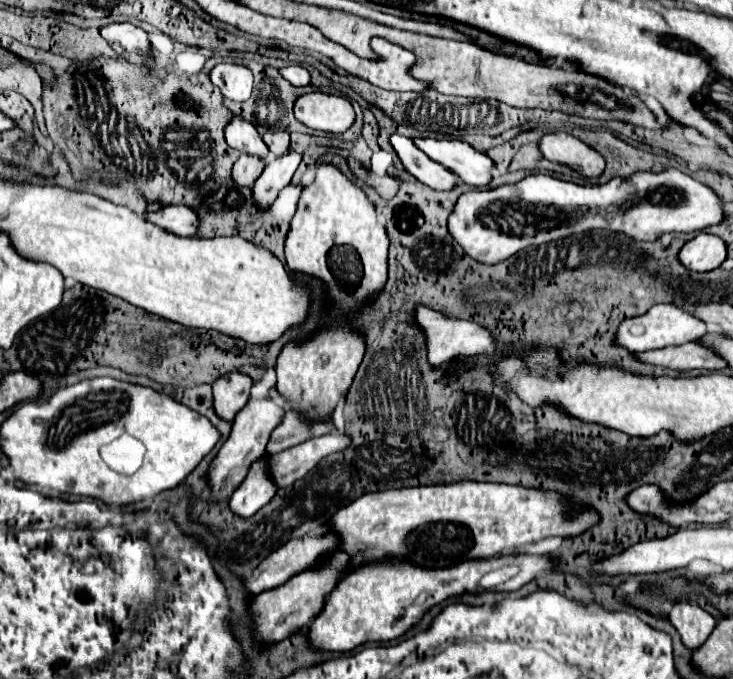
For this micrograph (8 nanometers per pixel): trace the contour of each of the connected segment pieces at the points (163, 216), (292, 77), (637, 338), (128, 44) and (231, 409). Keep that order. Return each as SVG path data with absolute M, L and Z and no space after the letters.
M166 205L156 213L146 213L146 219L150 223L156 223L158 227L164 227L166 231L172 231L176 235L192 237L198 233L200 219L196 211L184 205Z
M288 65L288 67L282 67L280 73L292 83L292 85L310 85L310 73L300 67L300 65Z
M658 303L650 307L644 315L623 320L618 327L616 343L634 353L642 353L642 351L652 351L652 349L662 349L668 345L682 345L682 343L698 341L702 339L704 333L706 333L706 323L702 319L696 319L696 315L690 315L688 311L676 305Z
M110 23L100 27L100 35L110 43L110 47L132 63L144 63L150 53L148 33L134 23Z
M244 373L222 375L212 387L212 405L216 415L224 421L232 421L234 415L248 403L250 387L252 379Z

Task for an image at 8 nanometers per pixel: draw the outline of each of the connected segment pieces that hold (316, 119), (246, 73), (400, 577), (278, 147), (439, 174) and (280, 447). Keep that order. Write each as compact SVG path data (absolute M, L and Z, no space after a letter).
M312 91L296 99L294 115L300 123L330 133L342 133L354 123L354 109L350 101L322 91Z
M218 63L210 71L212 83L226 99L246 101L252 93L252 71L238 63Z
M506 555L480 561L464 561L446 569L424 569L404 559L360 567L358 571L346 575L336 585L336 591L328 595L320 615L316 615L306 629L308 643L316 651L346 653L370 641L394 641L402 637L408 629L418 625L424 613L434 605L450 597L458 597L462 593L474 593L478 581L486 573L508 565L518 567L518 573L512 579L496 585L494 591L516 591L528 581L532 581L540 571L552 569L554 561L544 555Z
M278 131L278 133L268 133L268 149L274 157L280 157L288 151L288 145L290 145L290 139L288 139L288 133L286 131Z
M392 133L390 143L392 143L394 151L398 153L404 169L410 175L414 175L420 183L424 183L424 185L428 185L432 189L438 189L438 191L448 191L448 189L452 189L456 185L454 175L446 167L442 167L442 165L434 163L432 159L428 159L412 143L412 139L408 139L404 135L398 135L398 133Z
M286 411L284 419L280 419L280 425L272 431L272 439L266 445L266 453L280 453L288 447L304 443L306 439L326 435L332 431L332 427L332 419L330 423L308 423L306 419L300 419L300 415L296 415L294 411Z

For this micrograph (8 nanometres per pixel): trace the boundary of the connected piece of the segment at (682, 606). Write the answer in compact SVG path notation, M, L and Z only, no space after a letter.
M676 603L668 619L674 625L674 629L680 633L684 647L688 647L690 651L696 651L716 627L716 619L710 613L690 603Z

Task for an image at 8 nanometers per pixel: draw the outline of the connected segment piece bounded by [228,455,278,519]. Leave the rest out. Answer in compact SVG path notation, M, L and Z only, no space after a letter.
M268 455L260 457L250 467L248 477L232 495L228 507L234 515L248 519L254 513L258 513L266 503L270 503L270 499L276 495L278 487L272 485L272 479L266 475L266 457Z

